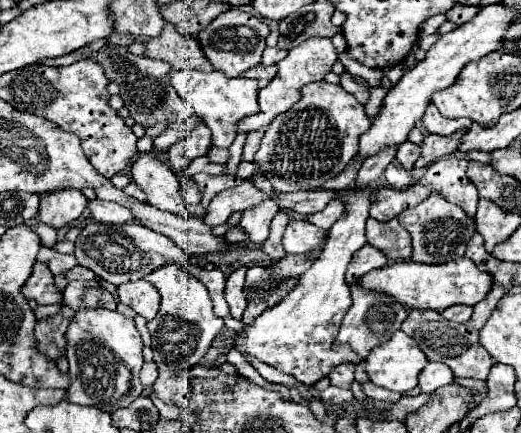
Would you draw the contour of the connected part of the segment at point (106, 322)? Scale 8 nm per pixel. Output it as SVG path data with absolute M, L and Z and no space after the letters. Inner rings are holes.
M98 308L98 310L78 310L70 328L68 328L68 362L70 362L70 386L66 390L66 400L72 404L80 404L80 406L100 406L102 410L108 410L112 414L112 410L118 408L128 408L144 390L144 386L140 384L138 372L144 364L142 358L142 338L134 326L134 320L106 310L106 308Z

